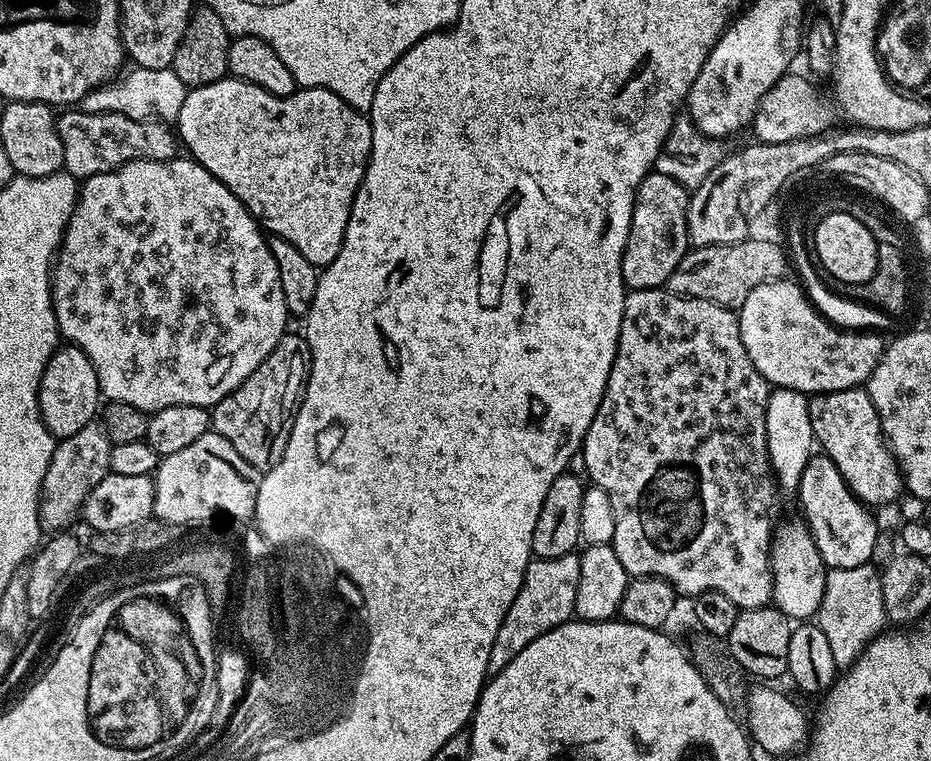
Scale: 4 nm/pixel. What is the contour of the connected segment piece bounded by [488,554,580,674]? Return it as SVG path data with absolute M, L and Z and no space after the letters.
M573 554L562 558L531 559L526 566L526 574L522 578L522 586L518 590L518 598L510 602L510 610L506 610L506 618L502 618L502 626L498 626L498 635L494 638L494 646L490 646L488 659L489 673L501 672L534 638L542 638L550 630L573 619L576 611L576 591L578 590L578 574L580 573L580 557Z

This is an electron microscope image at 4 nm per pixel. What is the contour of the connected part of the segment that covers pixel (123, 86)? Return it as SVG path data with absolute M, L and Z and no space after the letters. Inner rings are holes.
M133 67L131 71L125 71L113 82L93 88L91 92L80 99L79 111L117 112L126 118L135 120L157 119L161 122L175 122L178 114L182 114L182 102L186 102L188 87L175 78L164 80L165 73L159 68Z

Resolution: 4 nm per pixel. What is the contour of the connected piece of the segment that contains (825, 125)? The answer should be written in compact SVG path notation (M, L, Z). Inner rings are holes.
M785 76L760 99L756 111L755 139L762 144L777 144L825 135L833 127L832 104L804 76ZM832 124L832 125L831 125Z

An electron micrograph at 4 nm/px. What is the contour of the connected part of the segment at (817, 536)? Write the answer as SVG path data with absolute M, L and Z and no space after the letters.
M813 454L808 459L795 495L800 496L800 508L804 511L802 519L811 530L818 554L822 554L829 569L862 566L873 559L871 556L876 552L876 520L849 490L838 466L834 466L829 456Z

